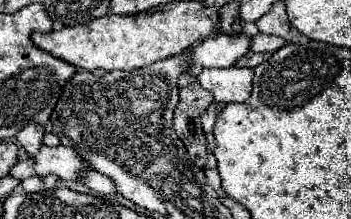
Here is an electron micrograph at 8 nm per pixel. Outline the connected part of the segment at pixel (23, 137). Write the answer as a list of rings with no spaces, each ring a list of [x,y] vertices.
[[[28,124],[18,132],[18,142],[26,148],[28,156],[36,156],[38,148],[42,146],[42,136],[44,136],[44,126],[42,124]]]

